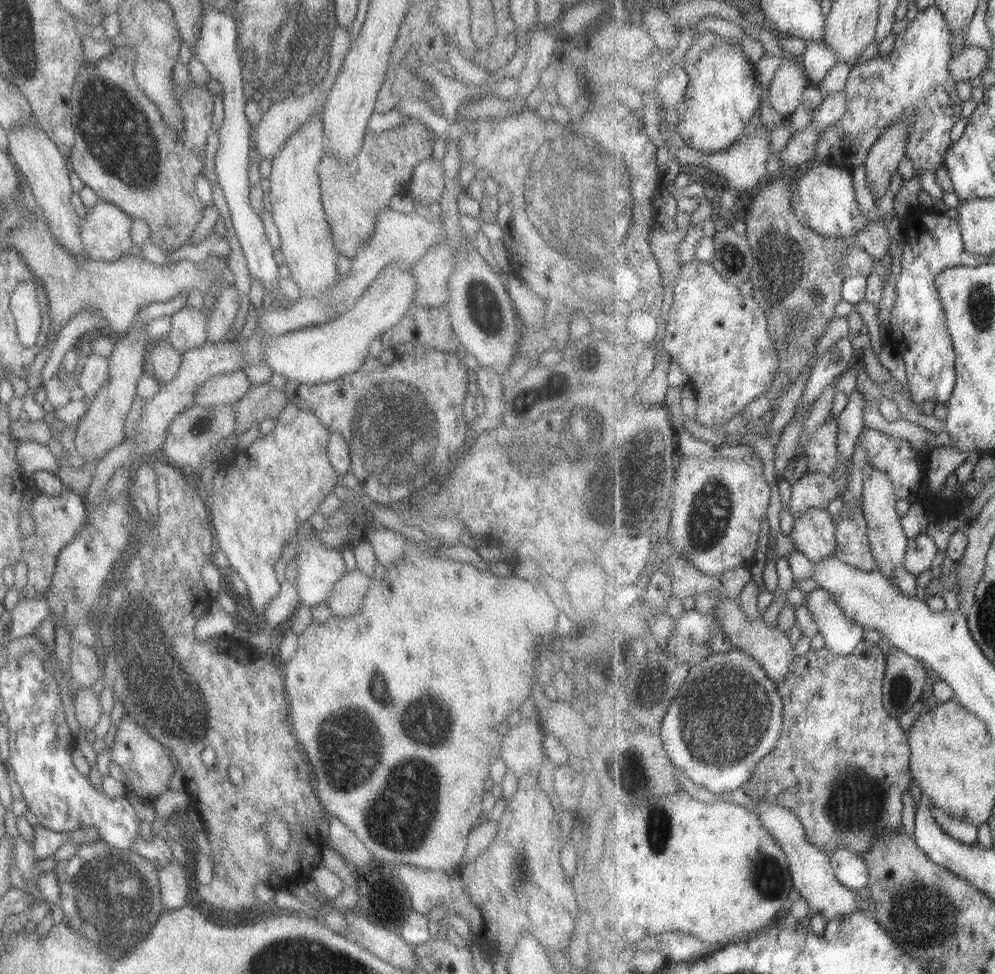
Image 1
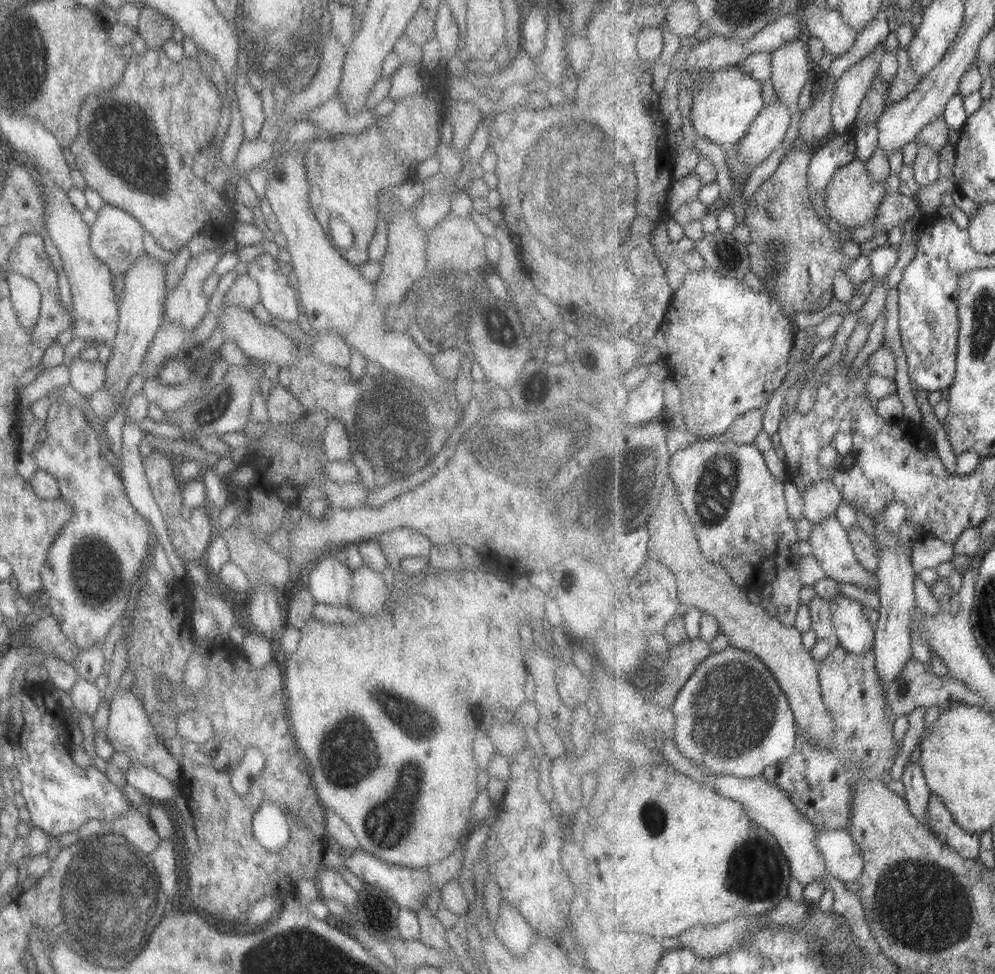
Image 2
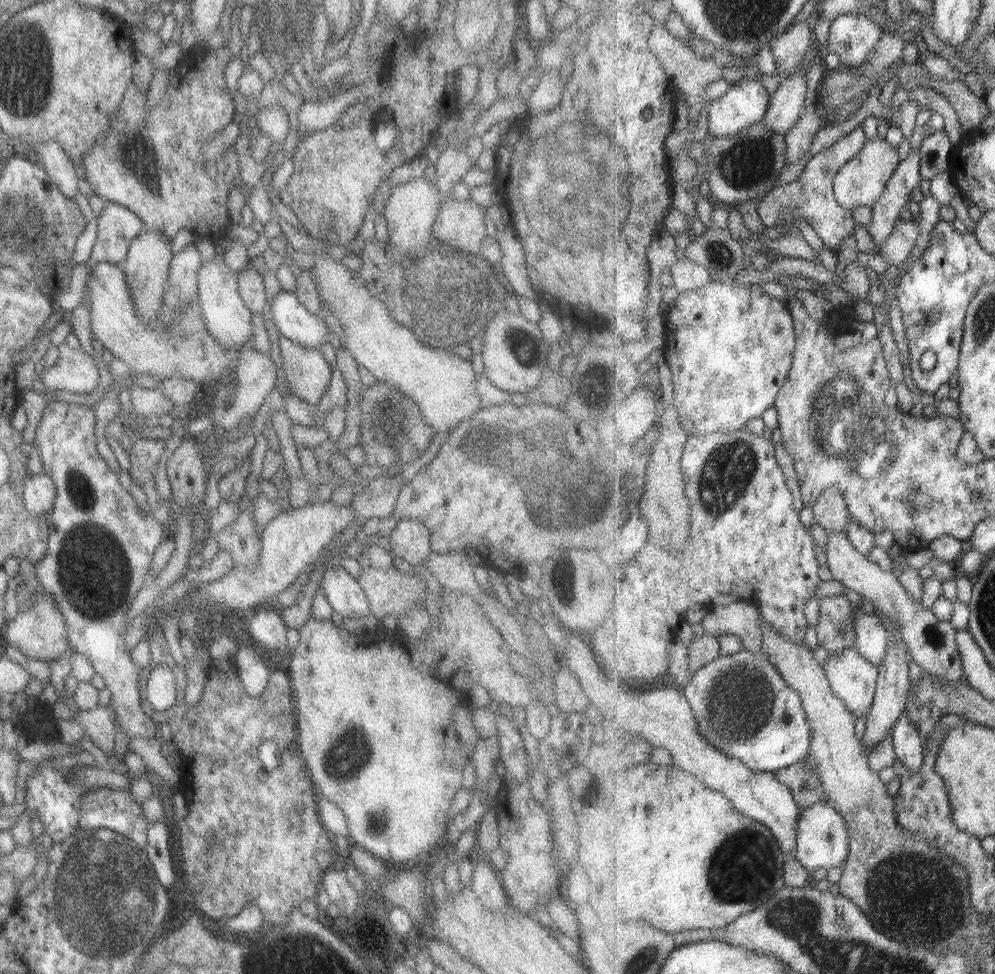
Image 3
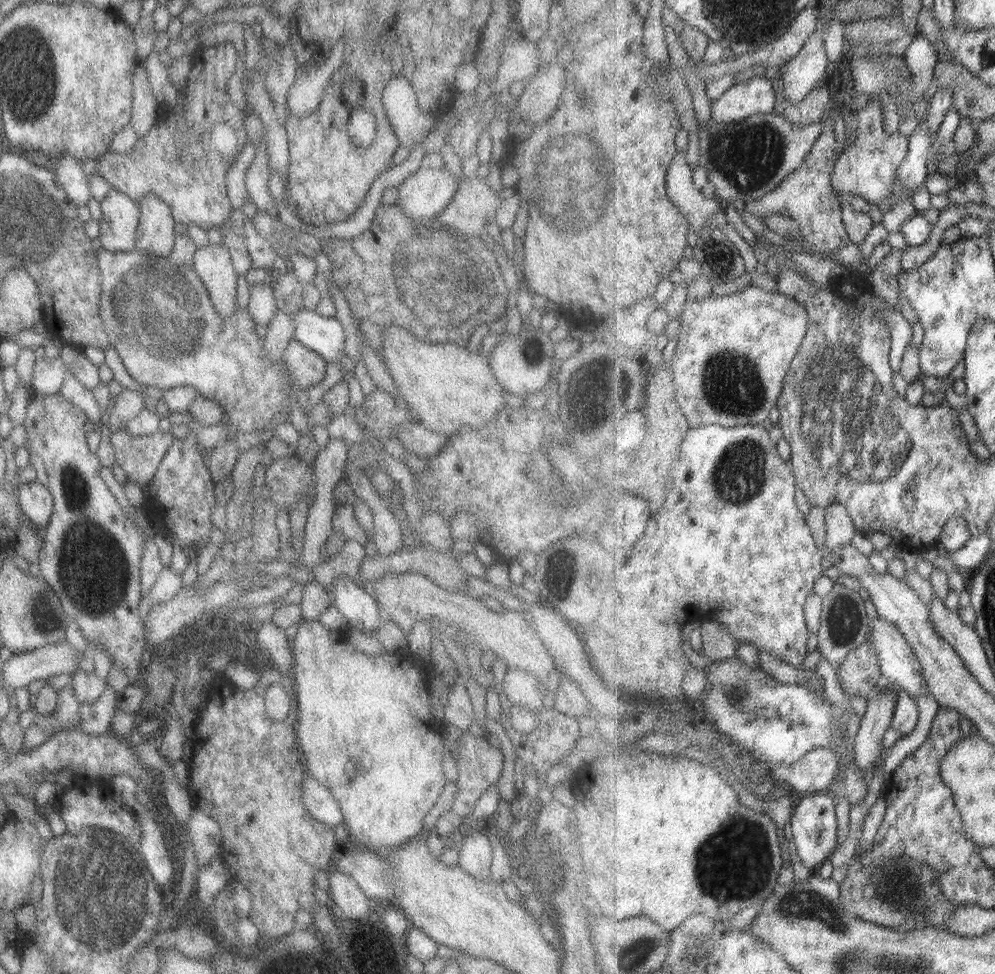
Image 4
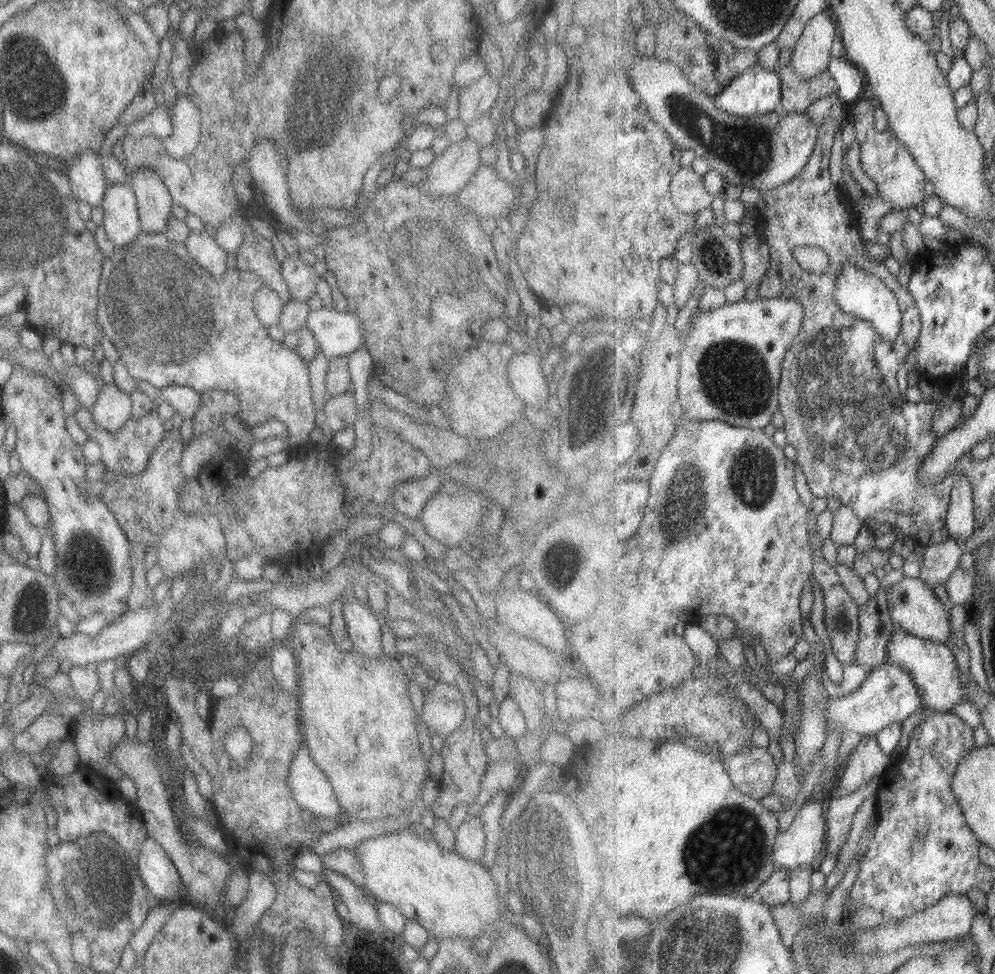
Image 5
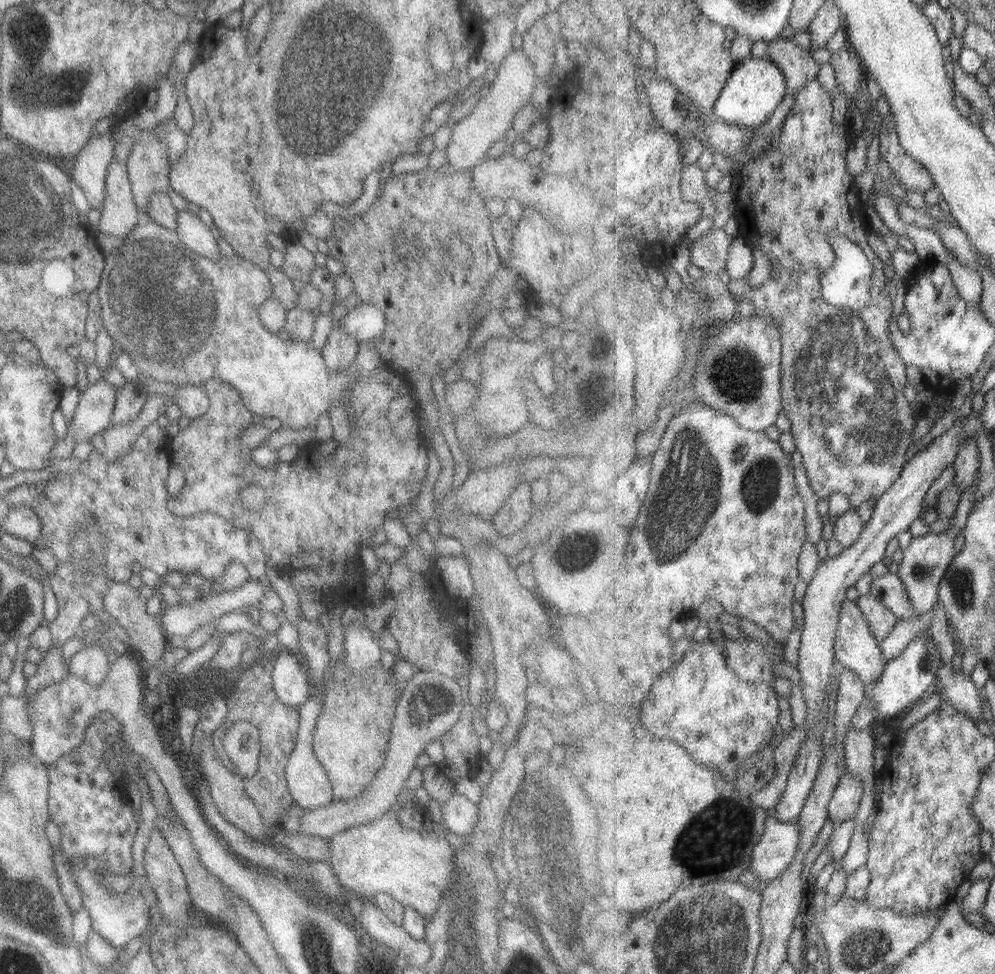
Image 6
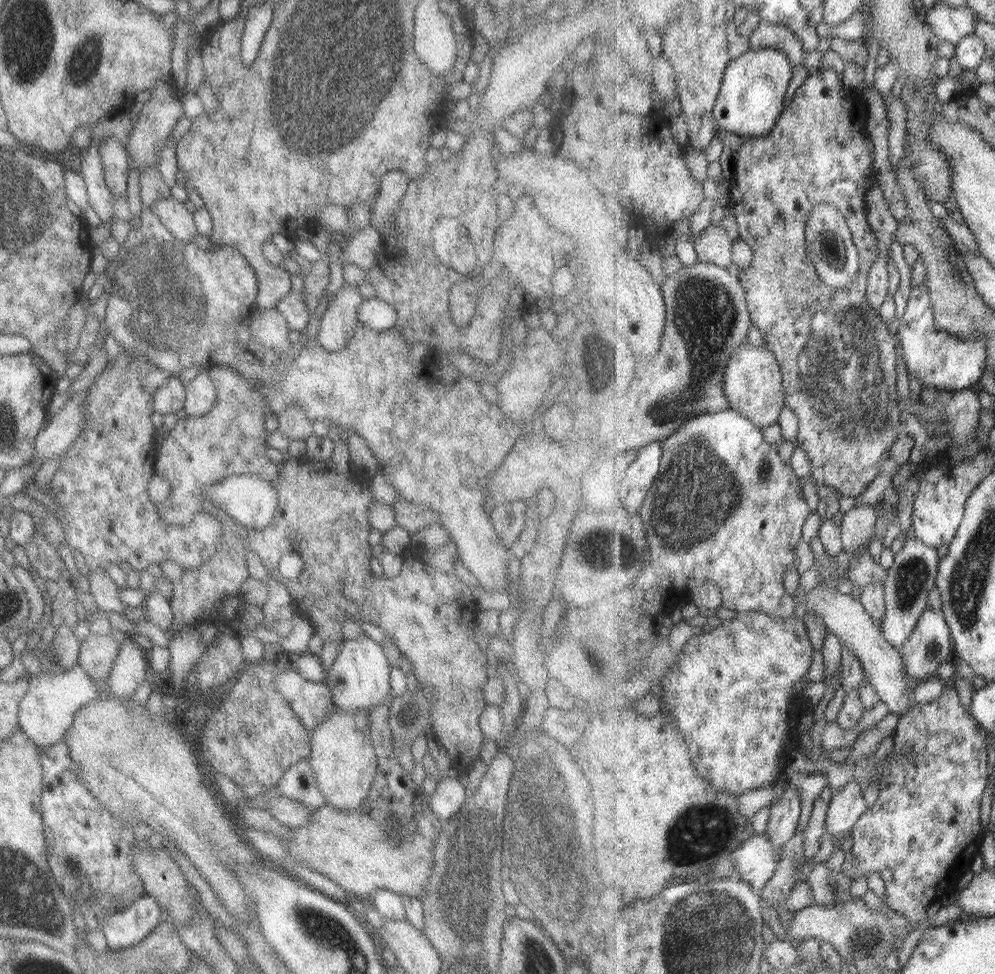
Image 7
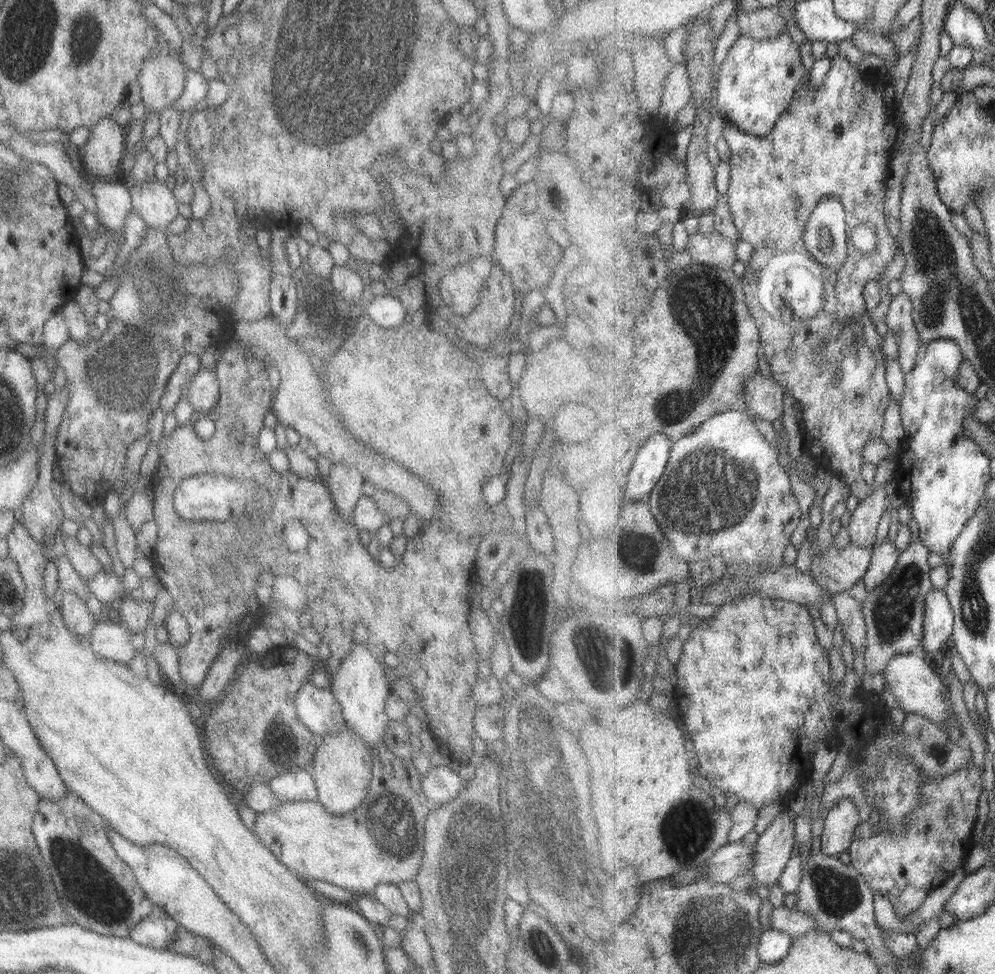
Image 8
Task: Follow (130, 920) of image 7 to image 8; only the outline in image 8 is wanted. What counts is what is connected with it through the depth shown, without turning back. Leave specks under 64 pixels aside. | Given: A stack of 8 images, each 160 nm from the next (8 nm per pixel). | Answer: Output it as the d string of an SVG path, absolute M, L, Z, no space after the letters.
M151 905L148 915L131 927L128 938L137 945L168 950L178 929L162 908Z

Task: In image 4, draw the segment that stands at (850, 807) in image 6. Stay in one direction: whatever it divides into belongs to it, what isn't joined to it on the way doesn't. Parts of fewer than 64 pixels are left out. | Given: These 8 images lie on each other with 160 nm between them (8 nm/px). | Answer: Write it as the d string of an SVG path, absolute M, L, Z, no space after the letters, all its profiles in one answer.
M891 690L879 691L867 702L853 746L854 761L862 771L875 766L875 760L883 748L883 736L892 728L893 715L897 707L898 694Z

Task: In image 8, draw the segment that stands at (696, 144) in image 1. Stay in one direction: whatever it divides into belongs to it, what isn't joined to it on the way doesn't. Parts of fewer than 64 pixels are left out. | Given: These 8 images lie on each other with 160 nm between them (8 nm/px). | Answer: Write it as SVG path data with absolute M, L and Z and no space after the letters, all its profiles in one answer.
M785 31L777 38L766 38L765 40L755 40L753 37L741 34L718 70L714 93L714 108L721 113L725 120L734 124L743 132L753 136L760 136L761 138L769 135L776 127L781 114L791 104L797 89L811 83L809 71L805 70L805 66L801 62L799 46L800 44L793 40L788 31Z

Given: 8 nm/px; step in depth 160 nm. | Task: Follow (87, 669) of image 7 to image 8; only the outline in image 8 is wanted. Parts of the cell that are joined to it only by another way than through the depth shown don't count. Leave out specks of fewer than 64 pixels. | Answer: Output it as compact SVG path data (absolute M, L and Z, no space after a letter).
M103 618L95 622L89 635L89 647L99 657L116 664L127 664L135 651L129 645L129 632L121 622L110 623Z

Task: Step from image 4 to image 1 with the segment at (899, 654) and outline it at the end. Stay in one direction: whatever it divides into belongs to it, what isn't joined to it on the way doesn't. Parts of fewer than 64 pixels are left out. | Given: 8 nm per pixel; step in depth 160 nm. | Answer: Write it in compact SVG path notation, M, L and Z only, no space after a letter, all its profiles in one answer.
M814 588L806 594L806 606L813 615L818 624L820 633L825 637L826 648L837 655L852 654L863 642L865 637L865 628L852 620L841 610L832 594L824 588Z

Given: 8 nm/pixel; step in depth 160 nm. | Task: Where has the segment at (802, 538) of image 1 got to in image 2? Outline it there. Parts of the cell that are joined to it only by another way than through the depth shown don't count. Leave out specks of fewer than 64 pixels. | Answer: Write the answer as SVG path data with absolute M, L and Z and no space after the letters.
M835 516L824 520L821 524L814 525L807 541L812 548L812 554L820 561L821 568L825 569L827 577L831 577L838 582L854 584L877 591L878 576L874 572L863 568L853 550L849 535L848 528Z

